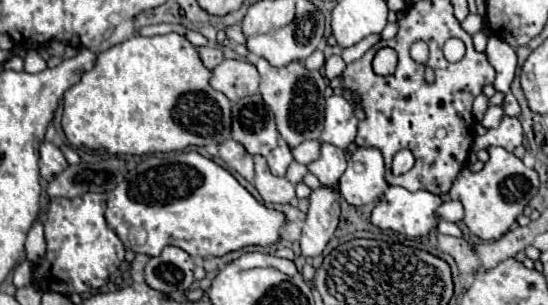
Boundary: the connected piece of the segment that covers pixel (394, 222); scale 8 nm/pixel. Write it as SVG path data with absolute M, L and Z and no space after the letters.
M389 187L373 209L371 221L381 229L393 229L407 237L421 237L435 229L435 209L441 197L427 191L407 191L403 187Z

